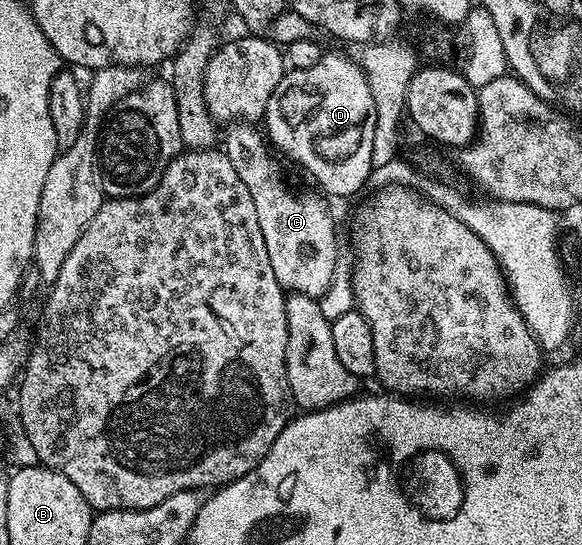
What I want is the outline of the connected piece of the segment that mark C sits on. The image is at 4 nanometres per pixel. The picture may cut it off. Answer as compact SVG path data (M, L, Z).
M251 122L231 123L225 129L228 131L222 134L224 155L230 160L234 172L242 176L242 184L250 188L254 208L258 208L262 240L266 240L266 252L270 252L270 265L274 267L274 276L278 276L278 284L285 292L305 294L319 300L326 288L330 288L336 271L336 222L323 197L304 194L299 198L284 187L275 160L268 158L269 143L256 129Z

